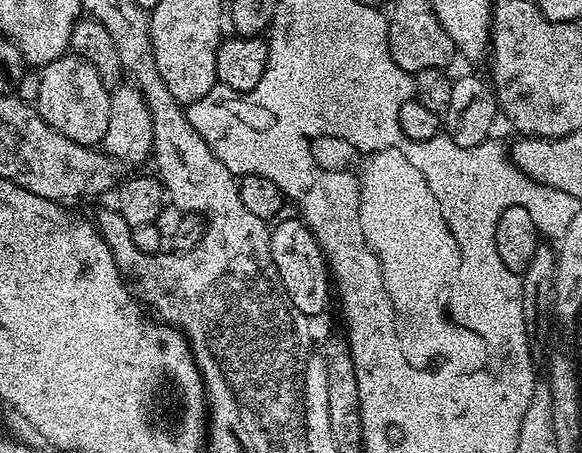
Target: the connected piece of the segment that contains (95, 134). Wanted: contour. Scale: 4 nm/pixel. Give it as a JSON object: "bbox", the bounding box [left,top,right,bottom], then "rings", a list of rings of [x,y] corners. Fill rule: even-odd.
{"bbox":[36,54,111,146],"rings":[[[67,54],[45,65],[40,72],[39,98],[36,103],[38,113],[64,138],[87,146],[101,145],[104,134],[108,134],[111,89],[100,82],[100,74],[83,60],[81,56]]]}

